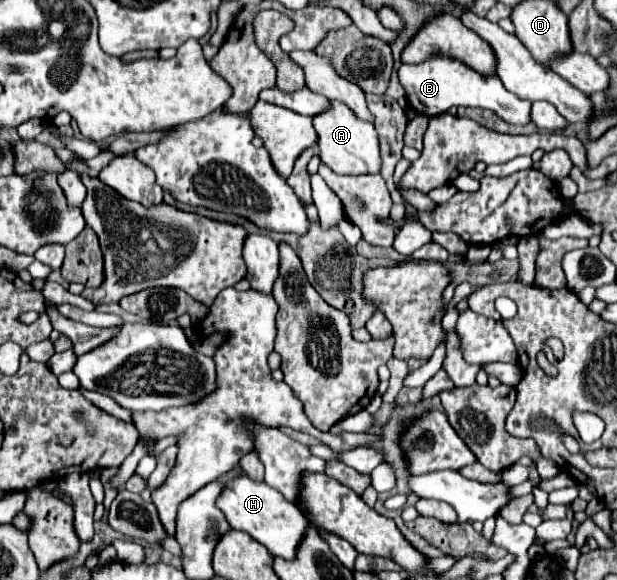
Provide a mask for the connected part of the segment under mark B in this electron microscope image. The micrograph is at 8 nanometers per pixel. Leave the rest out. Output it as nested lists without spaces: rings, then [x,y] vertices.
[[[433,56],[423,64],[411,66],[403,64],[399,68],[399,80],[405,88],[409,106],[423,116],[437,116],[447,112],[451,106],[477,106],[495,112],[509,126],[525,126],[531,122],[531,102],[517,98],[509,90],[505,90],[503,82],[497,76],[481,76],[469,66],[455,62],[447,56]]]

